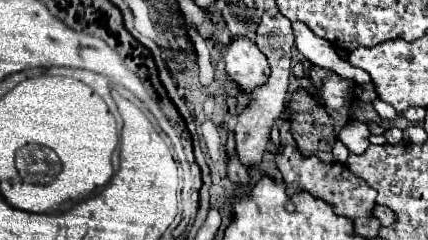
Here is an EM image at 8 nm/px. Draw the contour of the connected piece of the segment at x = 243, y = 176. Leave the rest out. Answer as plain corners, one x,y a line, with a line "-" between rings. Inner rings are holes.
237,156
227,162
227,176
233,184
239,184
239,186
247,186
251,182
249,170
245,170
245,166
239,162

